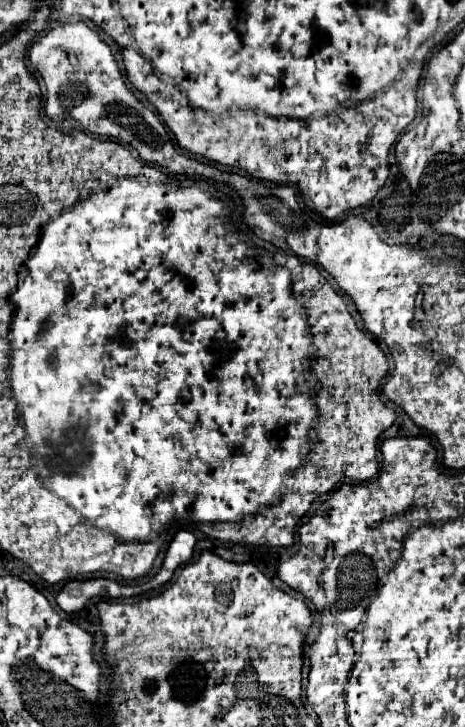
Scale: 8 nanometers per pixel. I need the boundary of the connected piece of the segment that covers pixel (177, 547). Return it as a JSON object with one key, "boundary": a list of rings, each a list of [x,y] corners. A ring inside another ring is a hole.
{"boundary":[[[179,531],[175,535],[175,539],[171,541],[169,549],[167,549],[167,557],[163,561],[163,567],[161,571],[167,571],[167,573],[173,573],[179,565],[187,563],[191,557],[193,557],[193,547],[195,547],[195,537],[193,533],[189,531]]]}

